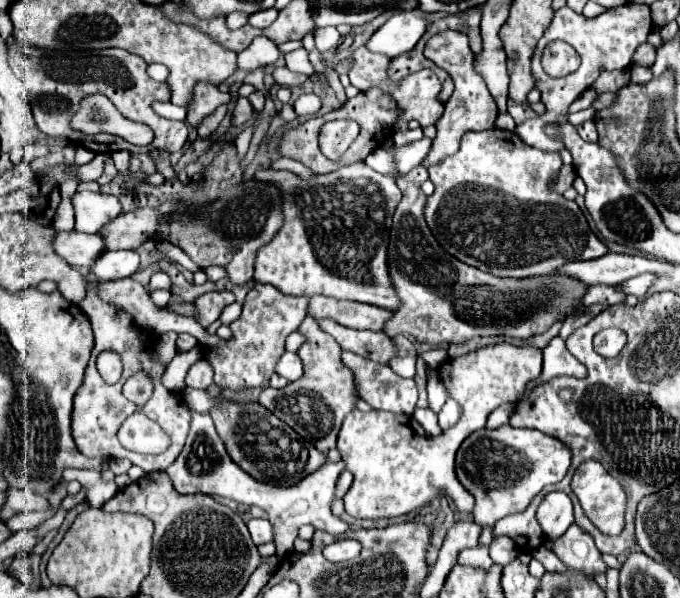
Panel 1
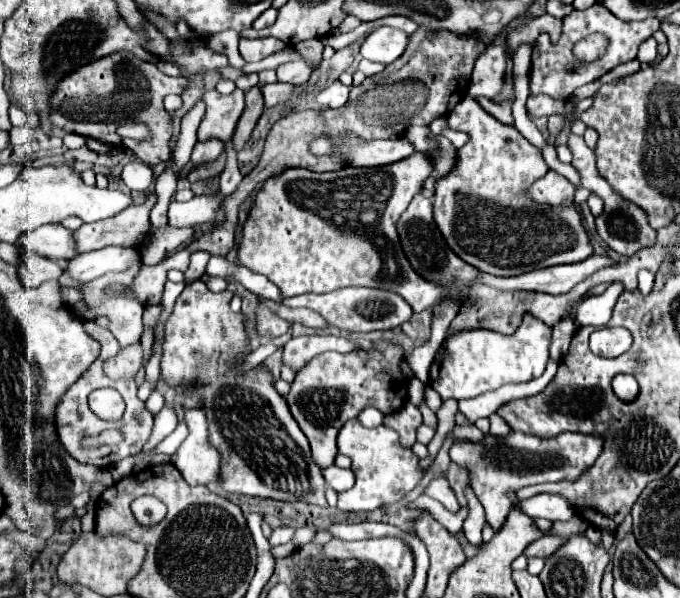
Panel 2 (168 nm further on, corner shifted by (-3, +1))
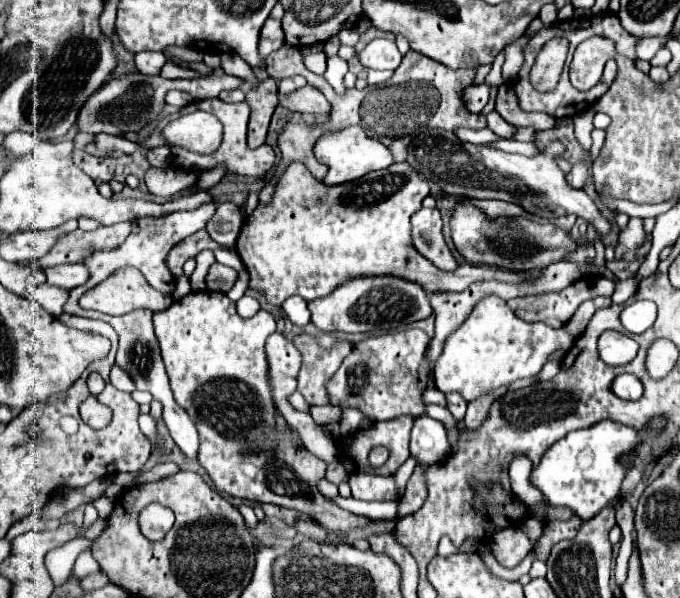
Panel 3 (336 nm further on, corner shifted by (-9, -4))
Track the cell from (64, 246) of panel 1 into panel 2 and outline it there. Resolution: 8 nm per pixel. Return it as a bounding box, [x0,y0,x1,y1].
[19,223,77,259]

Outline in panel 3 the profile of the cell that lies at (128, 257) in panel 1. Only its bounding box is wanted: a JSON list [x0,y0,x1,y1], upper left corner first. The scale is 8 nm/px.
[43,264,87,290]

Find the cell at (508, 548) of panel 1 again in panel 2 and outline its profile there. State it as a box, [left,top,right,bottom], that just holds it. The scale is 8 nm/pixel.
[449,431,603,531]

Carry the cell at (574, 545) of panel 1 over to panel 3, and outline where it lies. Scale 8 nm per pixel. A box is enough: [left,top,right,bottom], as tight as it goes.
[489,528,533,568]

